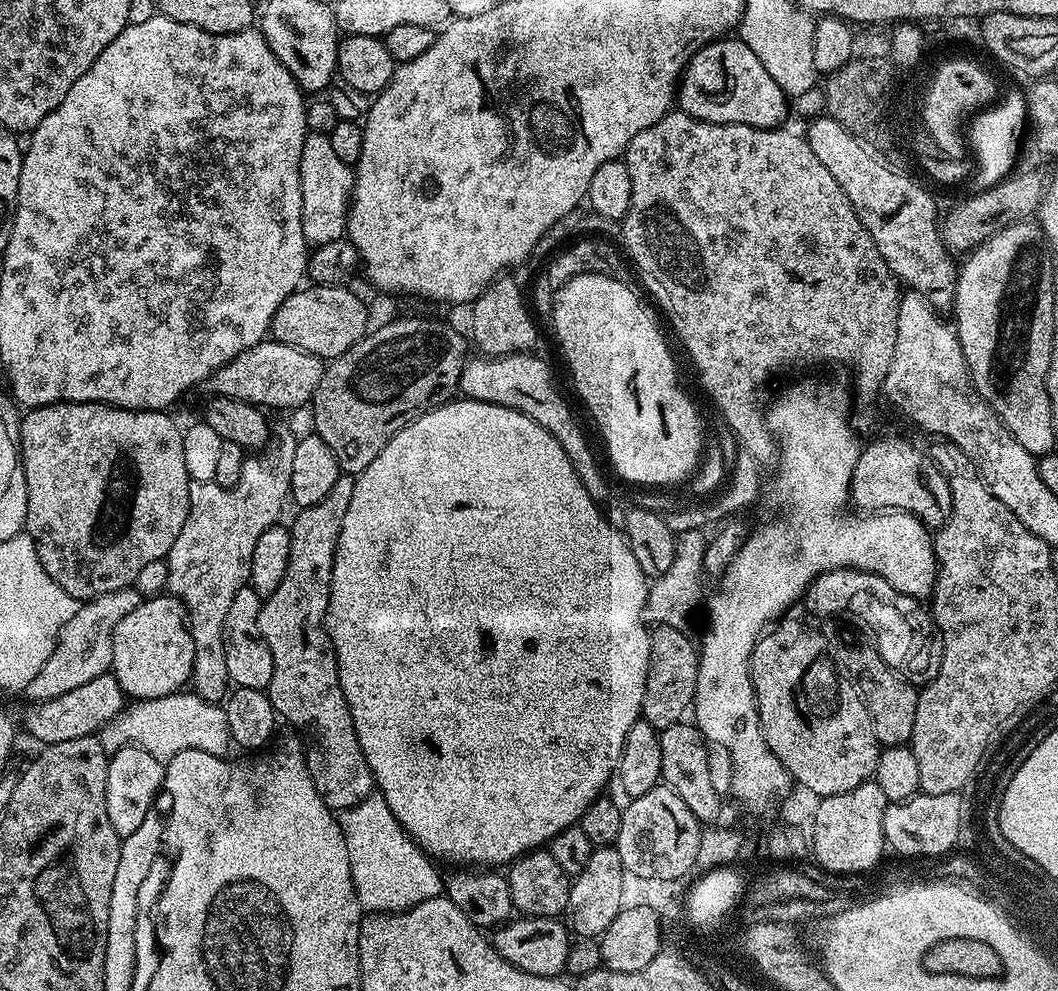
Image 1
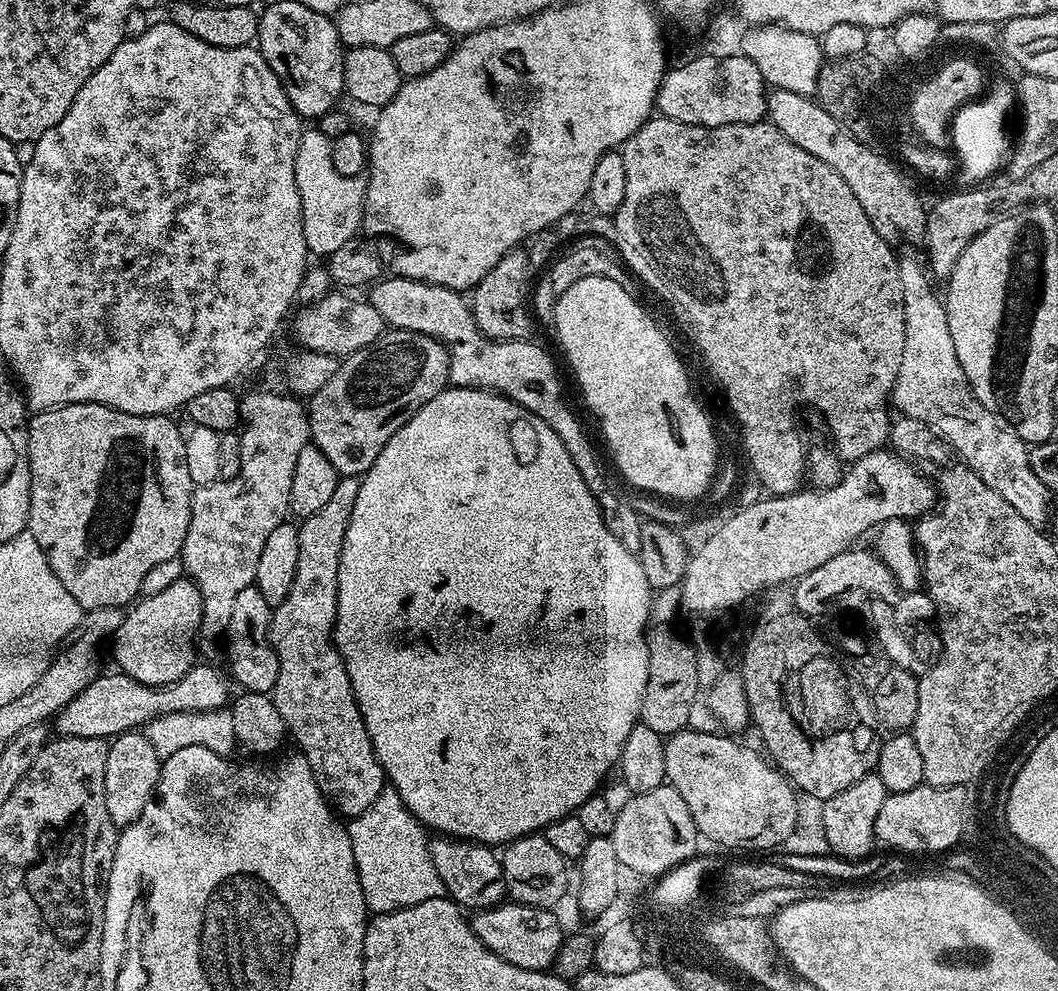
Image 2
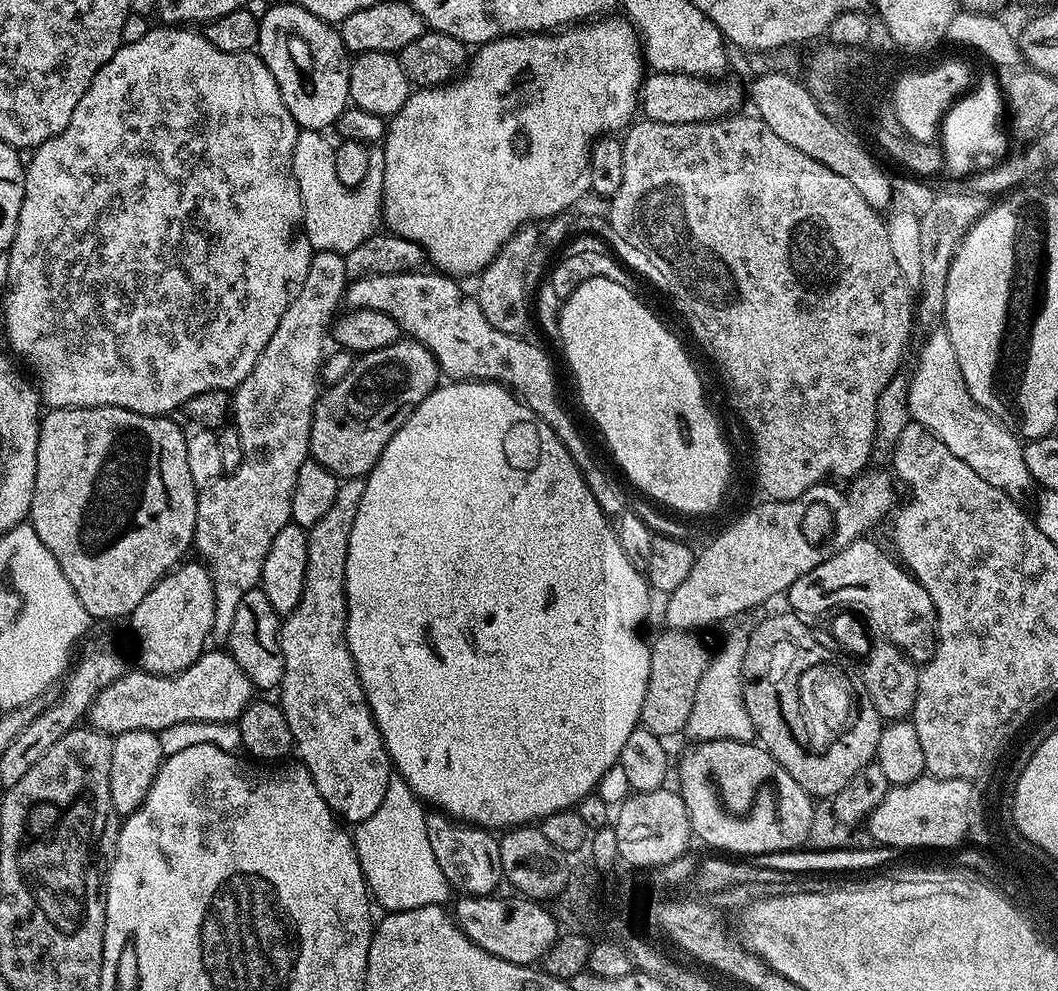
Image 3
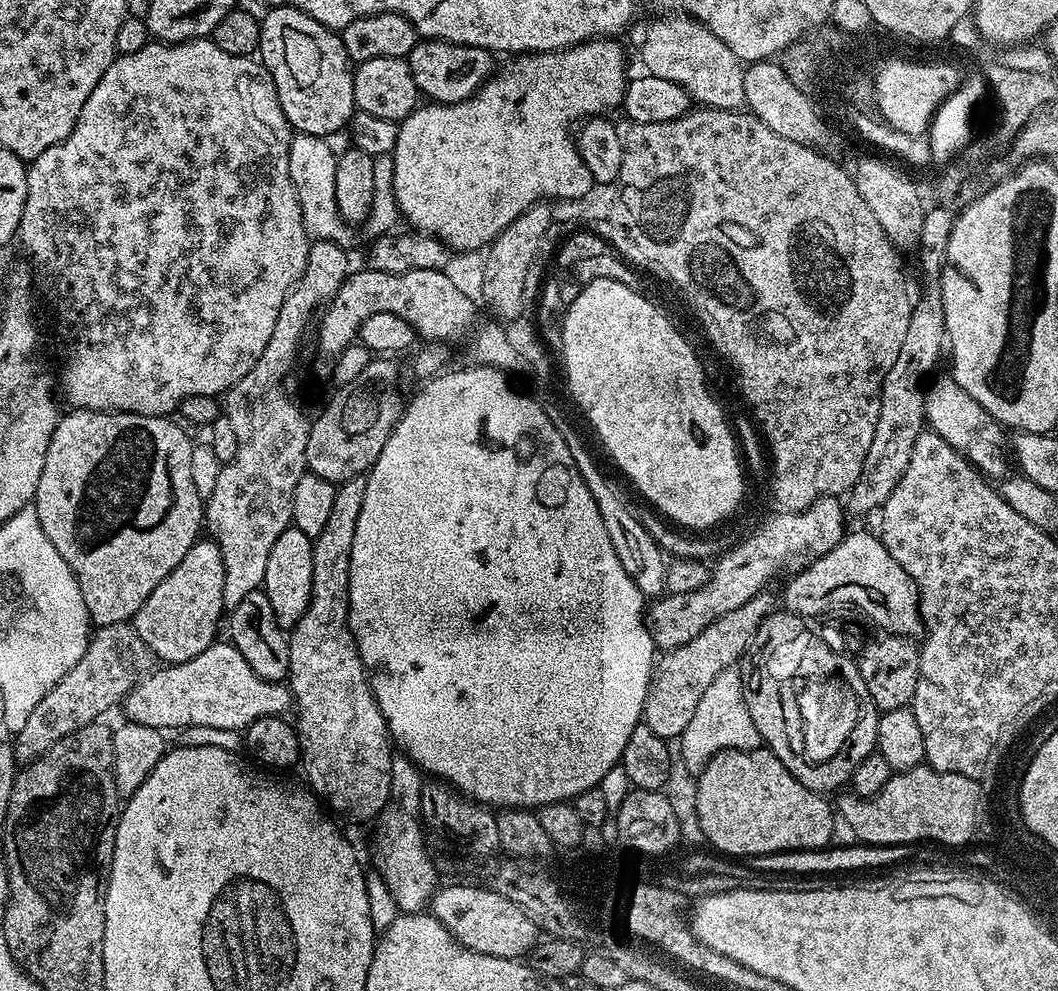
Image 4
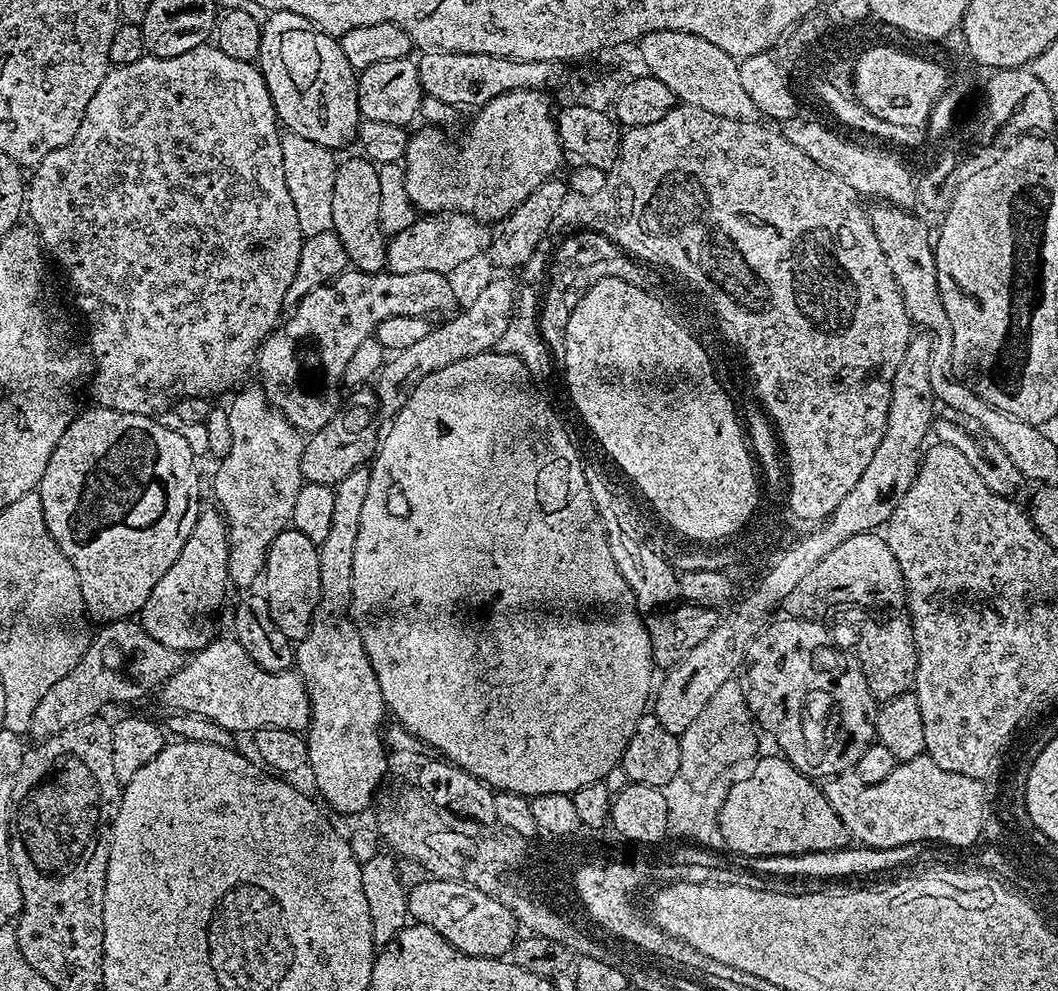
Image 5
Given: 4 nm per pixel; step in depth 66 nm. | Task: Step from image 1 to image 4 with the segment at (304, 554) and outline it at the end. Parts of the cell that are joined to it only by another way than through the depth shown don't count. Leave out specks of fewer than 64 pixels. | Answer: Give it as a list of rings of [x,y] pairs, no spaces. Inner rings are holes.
[[[367,475],[355,476],[349,480],[344,481],[336,490],[336,497],[334,498],[334,507],[330,509],[330,519],[326,522],[325,529],[322,534],[318,534],[312,541],[312,553],[314,554],[314,582],[312,583],[312,597],[310,598],[310,606],[306,610],[306,614],[302,614],[302,618],[297,622],[288,636],[288,649],[290,650],[290,666],[288,667],[287,685],[292,690],[292,702],[294,705],[294,713],[296,712],[296,720],[294,727],[296,733],[300,735],[300,759],[302,761],[302,769],[308,775],[306,781],[307,787],[337,817],[345,816],[348,820],[372,820],[375,821],[377,817],[384,811],[388,801],[392,798],[392,761],[394,759],[393,741],[388,734],[388,727],[382,718],[382,710],[378,710],[378,702],[372,693],[372,681],[370,673],[365,668],[360,652],[356,648],[356,639],[352,636],[352,631],[348,629],[348,587],[350,586],[350,546],[354,546],[354,530],[358,527],[358,514],[362,510],[362,498],[366,498],[366,482]]]

